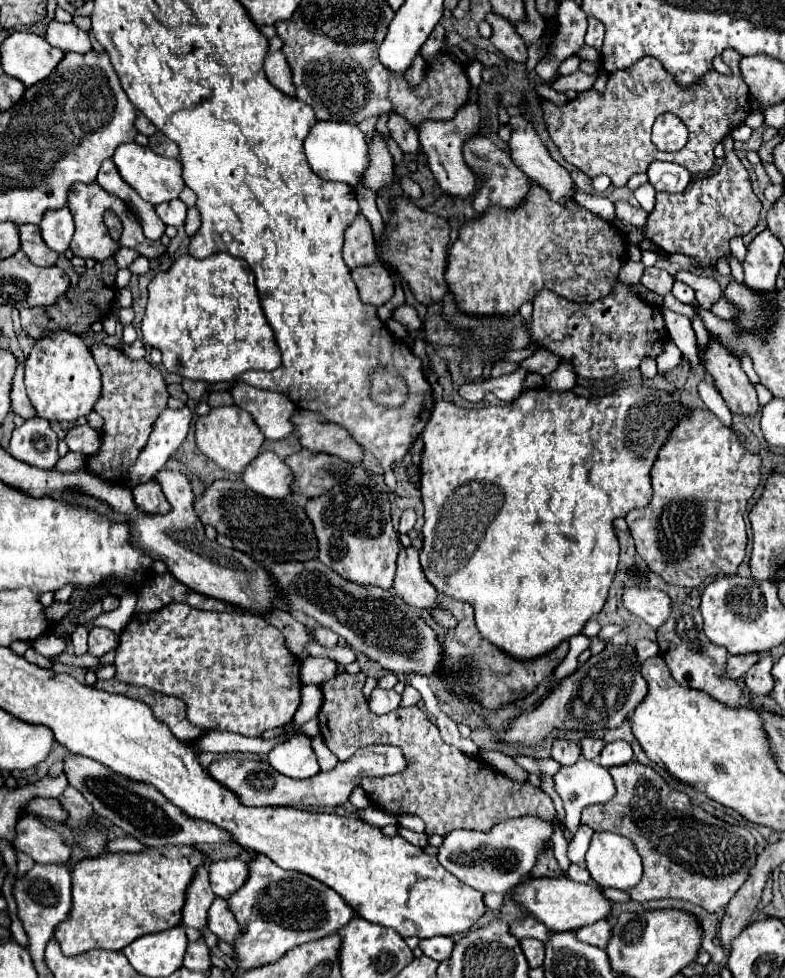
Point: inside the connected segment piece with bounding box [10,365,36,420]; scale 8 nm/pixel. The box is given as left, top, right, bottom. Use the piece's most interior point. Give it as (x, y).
(20, 403)

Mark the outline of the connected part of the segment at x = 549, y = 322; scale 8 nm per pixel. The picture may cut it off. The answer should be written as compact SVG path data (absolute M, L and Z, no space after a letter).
M627 261L627 265L621 267L621 283L617 285L617 291L593 303L575 303L565 297L557 297L551 291L537 293L537 297L533 299L533 321L531 321L533 339L531 341L539 341L543 347L549 347L553 353L575 363L577 375L587 377L587 379L603 379L615 373L631 371L641 365L645 355L657 357L663 351L663 339L667 333L663 315L659 313L657 307L653 309L649 303L645 303L643 299L633 295L633 291L629 291L629 283L639 283L643 271L645 271L643 263Z

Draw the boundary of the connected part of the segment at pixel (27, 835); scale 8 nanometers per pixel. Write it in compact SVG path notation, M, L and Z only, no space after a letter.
M23 815L17 821L15 847L31 855L41 865L61 865L71 859L71 845L55 829L41 823L39 817Z

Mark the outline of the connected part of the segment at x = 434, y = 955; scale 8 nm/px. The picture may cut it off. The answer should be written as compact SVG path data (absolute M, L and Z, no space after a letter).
M447 935L421 939L421 941L419 941L419 949L421 949L427 957L431 957L431 959L435 959L435 961L443 961L443 959L447 959L447 957L451 955L451 951L453 951L453 939L447 937Z

